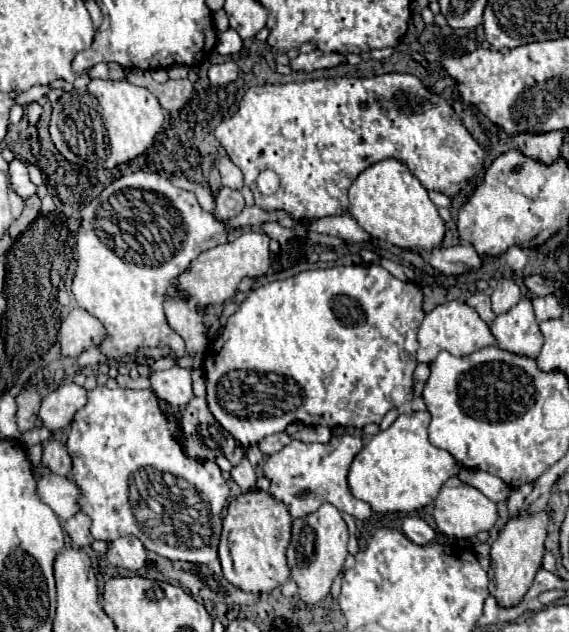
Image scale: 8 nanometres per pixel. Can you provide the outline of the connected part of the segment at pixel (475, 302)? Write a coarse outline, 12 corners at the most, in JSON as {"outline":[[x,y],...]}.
{"outline":[[474,294],[466,300],[484,322],[496,316],[490,310],[490,296]]}

